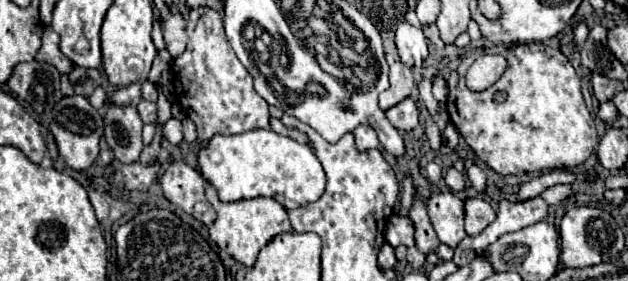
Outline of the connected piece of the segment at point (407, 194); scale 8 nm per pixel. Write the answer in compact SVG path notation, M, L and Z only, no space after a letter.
M406 175L402 181L402 195L400 195L400 209L398 209L400 215L406 215L410 211L412 199L414 199L414 185L412 185L412 177Z

